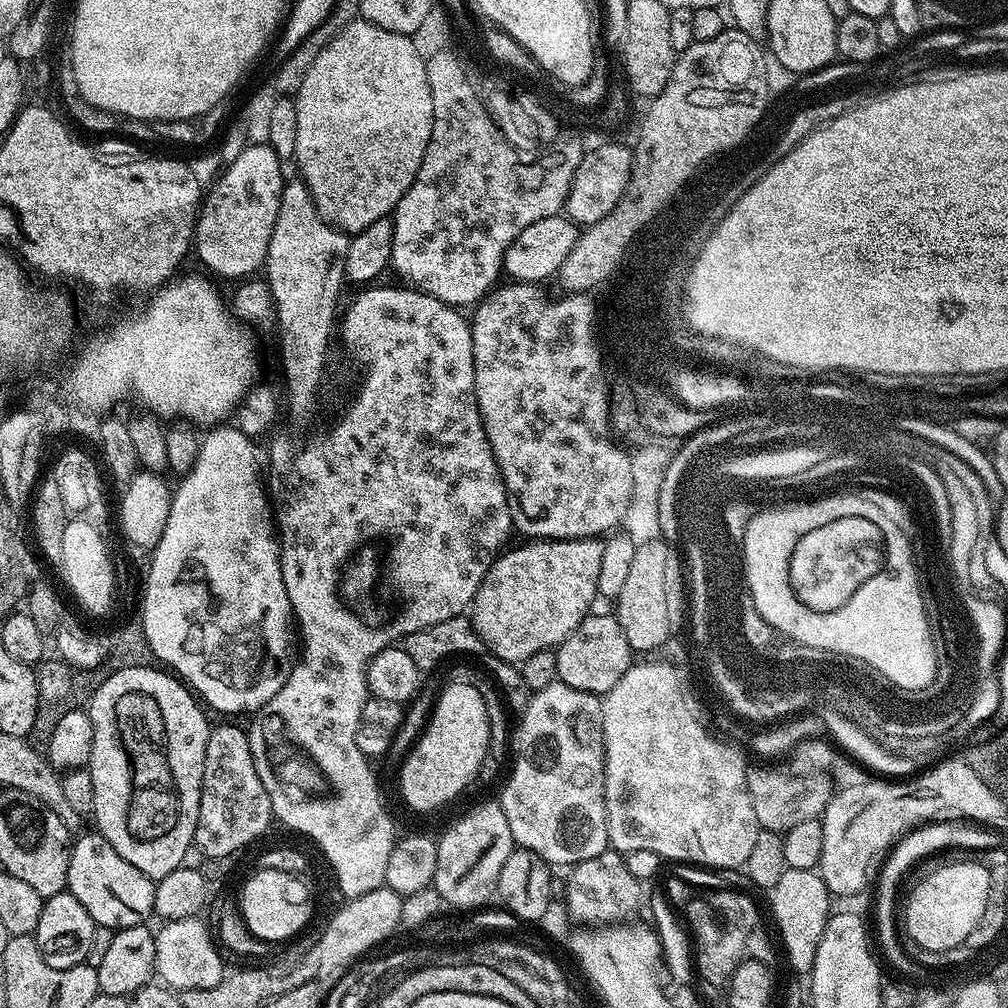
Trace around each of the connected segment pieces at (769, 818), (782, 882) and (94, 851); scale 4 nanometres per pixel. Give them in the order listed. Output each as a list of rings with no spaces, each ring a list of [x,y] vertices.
[[[776,766],[760,767],[764,768],[748,768],[748,789],[756,820],[765,832],[783,834],[790,830],[790,826],[798,826],[798,822],[817,819],[828,804],[824,796],[831,800],[834,795],[833,781],[820,784],[819,775],[792,777],[779,767],[776,769]]]
[[[787,867],[778,878],[778,886],[770,889],[772,896],[772,916],[776,919],[776,928],[780,931],[780,940],[784,943],[784,952],[788,955],[788,964],[793,973],[811,973],[814,966],[814,954],[818,954],[818,942],[826,930],[830,915],[828,887],[822,882],[819,871],[794,870]]]
[[[99,830],[91,831],[77,835],[71,845],[68,853],[67,891],[72,892],[74,898],[78,898],[78,902],[82,902],[82,906],[86,906],[90,918],[97,925],[101,924],[107,928],[119,930],[138,926],[148,922],[150,918],[153,919],[155,883],[146,874],[142,874],[142,870],[138,870],[138,866],[130,866],[130,862],[126,862],[126,858],[122,858],[122,854],[118,854],[118,850],[114,850],[114,846],[110,846],[110,842],[106,842],[106,838]]]

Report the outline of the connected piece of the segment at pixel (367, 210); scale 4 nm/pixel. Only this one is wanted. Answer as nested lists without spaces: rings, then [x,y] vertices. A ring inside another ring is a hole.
[[[357,18],[346,26],[336,37],[314,58],[310,70],[306,70],[306,78],[302,78],[302,86],[296,91],[295,102],[298,110],[298,142],[296,143],[296,154],[294,163],[300,167],[299,179],[303,180],[305,186],[310,190],[312,200],[316,204],[322,219],[328,221],[333,228],[355,234],[366,230],[370,222],[391,217],[396,211],[398,202],[410,190],[414,178],[418,174],[418,166],[422,166],[422,158],[426,154],[426,146],[430,142],[430,134],[433,126],[433,102],[430,98],[430,84],[427,78],[426,60],[416,49],[415,39],[412,36],[403,36],[390,30],[382,30],[374,26],[369,20]]]

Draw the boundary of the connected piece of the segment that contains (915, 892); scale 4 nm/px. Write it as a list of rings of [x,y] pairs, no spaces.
[[[975,859],[960,860],[957,864],[944,864],[933,872],[928,872],[908,892],[908,901],[904,904],[904,920],[902,916],[902,928],[908,931],[907,939],[926,951],[934,951],[943,954],[953,948],[959,949],[960,943],[978,926],[978,918],[982,918],[982,910],[986,910],[986,898],[991,888],[989,874]]]

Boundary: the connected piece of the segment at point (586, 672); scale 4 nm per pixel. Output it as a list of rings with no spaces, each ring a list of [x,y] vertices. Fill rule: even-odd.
[[[587,615],[580,625],[572,631],[555,649],[558,670],[556,678],[559,683],[574,686],[574,690],[593,692],[595,696],[603,697],[622,678],[628,675],[628,669],[634,663],[634,653],[630,642],[626,642],[626,634],[622,634],[622,626],[615,615]]]

